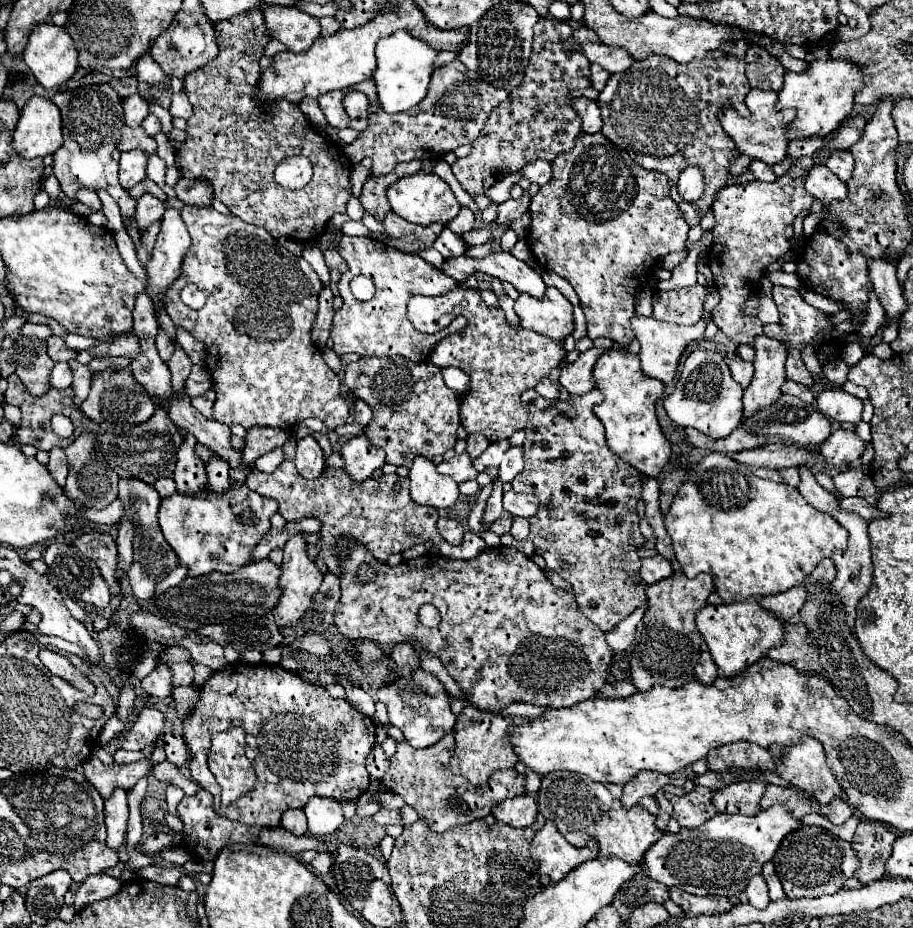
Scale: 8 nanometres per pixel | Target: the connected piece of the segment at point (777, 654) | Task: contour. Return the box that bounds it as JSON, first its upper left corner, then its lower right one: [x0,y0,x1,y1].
[767,622,823,674]

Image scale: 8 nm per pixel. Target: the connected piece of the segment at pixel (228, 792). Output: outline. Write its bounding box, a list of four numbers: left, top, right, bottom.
[207,728,257,806]

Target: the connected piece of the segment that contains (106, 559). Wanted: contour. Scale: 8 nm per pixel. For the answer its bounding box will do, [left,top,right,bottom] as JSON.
[73,532,121,596]

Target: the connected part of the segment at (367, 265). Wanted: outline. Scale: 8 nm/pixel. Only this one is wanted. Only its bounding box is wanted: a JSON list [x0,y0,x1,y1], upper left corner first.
[331,236,467,362]

